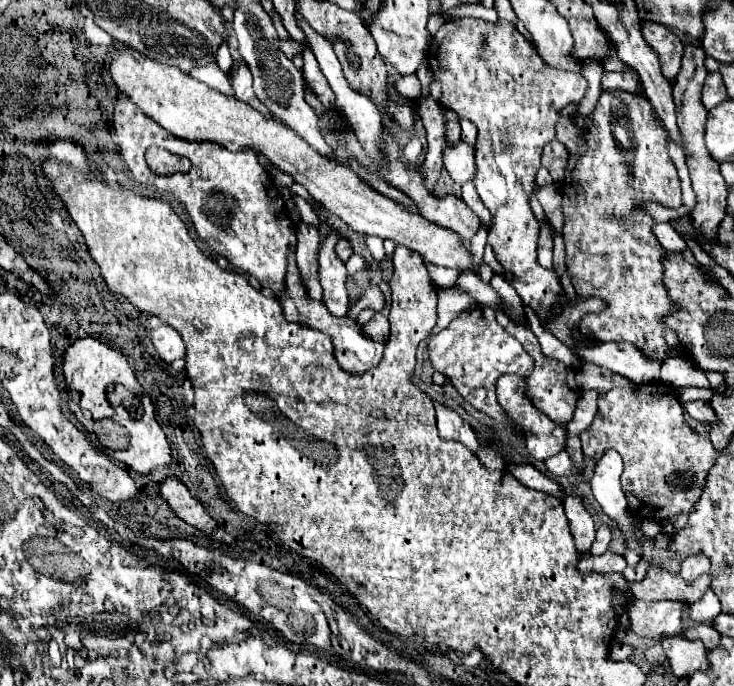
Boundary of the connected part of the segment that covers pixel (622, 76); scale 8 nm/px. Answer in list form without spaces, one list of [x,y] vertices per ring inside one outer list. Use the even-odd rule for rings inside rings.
[[[627,68],[625,72],[605,72],[603,74],[603,86],[611,90],[627,90],[627,92],[637,92],[641,82],[639,76],[635,74],[633,68]]]

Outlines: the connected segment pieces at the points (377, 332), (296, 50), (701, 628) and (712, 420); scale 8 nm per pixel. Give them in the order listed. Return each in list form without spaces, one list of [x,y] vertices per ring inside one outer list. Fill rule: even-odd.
[[[375,314],[373,320],[367,324],[367,334],[369,334],[373,340],[377,340],[377,342],[387,342],[387,338],[389,338],[389,330],[387,330],[385,316]]]
[[[291,38],[291,40],[279,40],[279,50],[281,50],[289,60],[291,60],[291,58],[297,56],[297,54],[301,56],[303,50],[305,50],[305,46],[303,46],[301,42],[297,42],[297,40]]]
[[[707,622],[695,624],[689,630],[685,630],[685,638],[687,640],[701,640],[707,650],[711,648],[711,644],[717,644],[717,632],[713,632],[711,624],[707,624]]]
[[[697,400],[693,404],[685,404],[683,406],[685,412],[695,418],[697,422],[703,422],[703,424],[717,424],[717,416],[715,416],[715,410],[711,408],[709,402],[703,402],[703,400]]]

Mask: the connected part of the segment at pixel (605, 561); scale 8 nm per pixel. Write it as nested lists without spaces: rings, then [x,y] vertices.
[[[605,552],[601,556],[585,556],[577,562],[577,570],[583,572],[583,574],[591,574],[591,572],[597,572],[597,574],[609,574],[609,572],[623,572],[627,566],[625,558],[623,556],[617,556],[613,552]]]

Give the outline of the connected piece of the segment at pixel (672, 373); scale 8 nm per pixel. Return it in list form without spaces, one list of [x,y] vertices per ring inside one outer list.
[[[667,358],[661,366],[661,380],[673,388],[681,386],[701,386],[701,388],[711,388],[709,380],[705,378],[705,372],[689,364],[687,360],[681,358]]]

